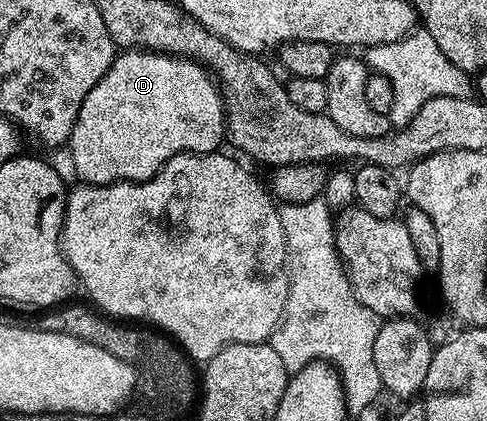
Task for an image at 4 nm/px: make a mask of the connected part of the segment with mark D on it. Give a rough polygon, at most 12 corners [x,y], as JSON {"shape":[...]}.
{"shape":[[124,50],[84,96],[85,185],[213,154],[226,104],[201,62]]}

